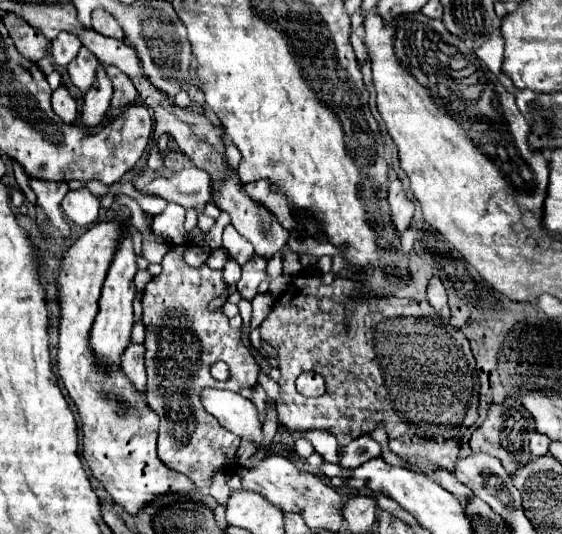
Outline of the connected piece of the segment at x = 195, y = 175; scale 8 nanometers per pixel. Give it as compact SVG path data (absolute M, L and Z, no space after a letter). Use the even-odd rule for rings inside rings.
M188 161L184 165L184 169L178 173L168 171L166 167L160 171L146 169L142 173L142 177L138 177L134 181L134 185L142 193L160 195L166 201L174 201L174 203L182 205L184 209L196 207L200 213L202 213L202 207L212 197L210 175L204 169L200 169Z

